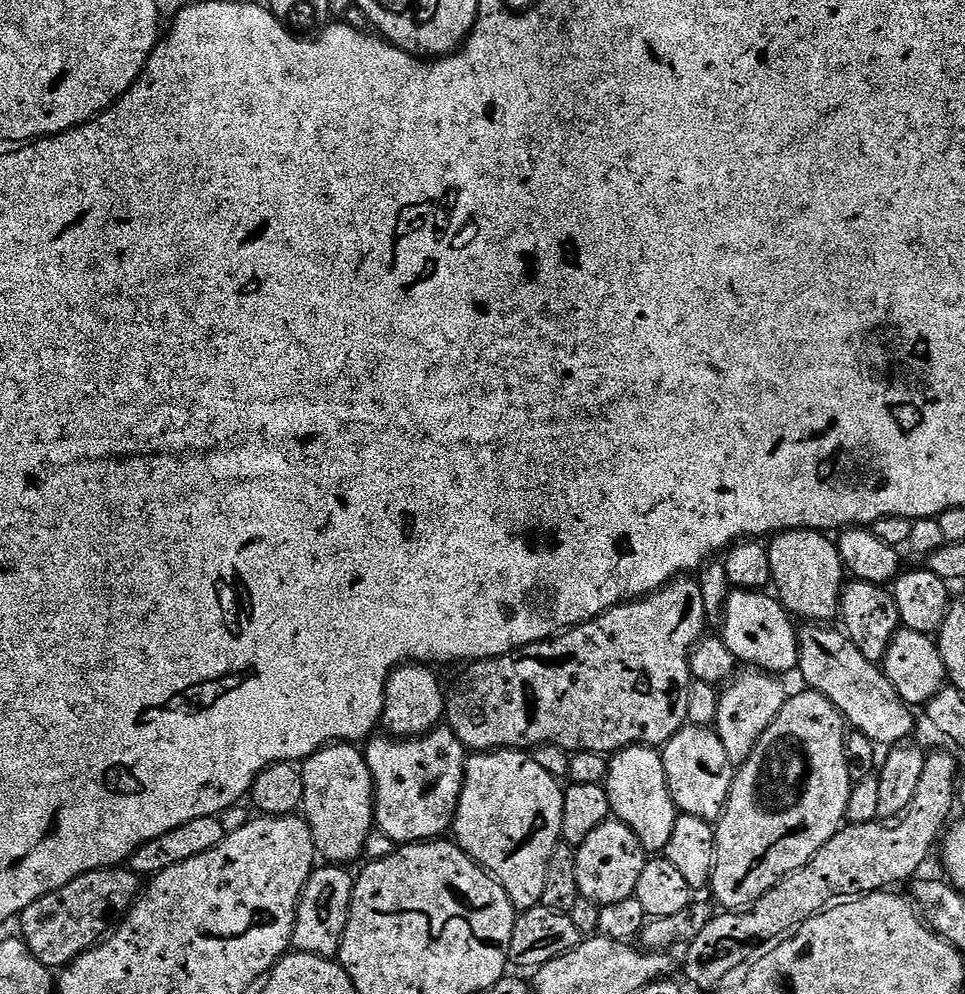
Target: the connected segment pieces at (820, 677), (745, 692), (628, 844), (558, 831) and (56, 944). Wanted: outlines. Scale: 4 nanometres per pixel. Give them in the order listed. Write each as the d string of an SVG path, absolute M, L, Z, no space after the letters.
M816 622L805 623L803 627L798 632L798 672L804 675L808 683L805 685L828 697L828 701L839 710L845 721L877 746L892 746L911 737L908 735L912 732L913 709L900 699L883 671L873 661L867 660L843 631L836 629L835 632L828 628L832 626L821 626Z
M744 670L741 676L733 675L727 681L724 693L716 704L716 737L726 750L726 758L734 766L744 764L752 756L756 743L761 743L762 737L772 725L778 713L782 710L786 699L786 691L779 684L775 675L763 670Z
M615 818L604 820L578 845L575 854L578 890L585 901L593 900L596 906L603 906L635 897L638 878L642 878L646 863L646 853L630 826Z
M515 748L480 750L469 755L464 765L464 788L460 791L460 801L451 826L451 831L456 832L455 843L501 884L517 910L534 908L540 904L542 890L546 890L550 854L554 854L564 834L564 788L534 757L528 755L532 754Z
M124 866L76 876L66 886L38 898L18 917L19 935L50 970L60 970L97 943L127 913L142 891L141 877Z

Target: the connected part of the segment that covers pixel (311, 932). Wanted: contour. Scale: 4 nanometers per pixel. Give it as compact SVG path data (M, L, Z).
M323 866L317 867L315 871L312 873L312 877L306 882L306 886L304 887L304 892L300 896L300 904L296 907L296 925L294 926L294 930L292 931L292 943L291 947L295 949L297 952L309 952L310 954L314 954L315 956L326 956L329 958L335 957L340 950L340 943L342 942L342 938L344 937L344 931L346 930L346 922L348 921L348 911L350 910L350 906L352 905L352 886L354 883L353 873L348 873L349 869L344 866L324 866L328 868L323 868Z

